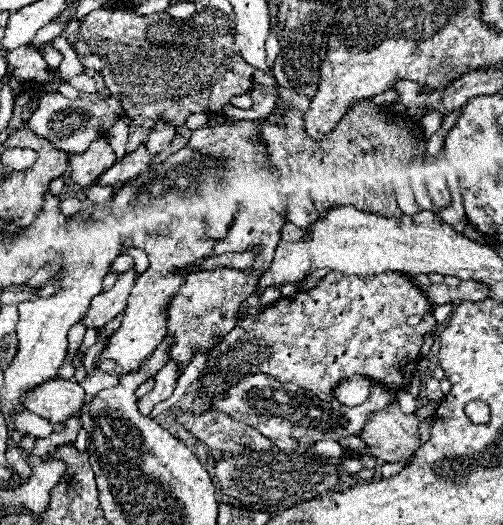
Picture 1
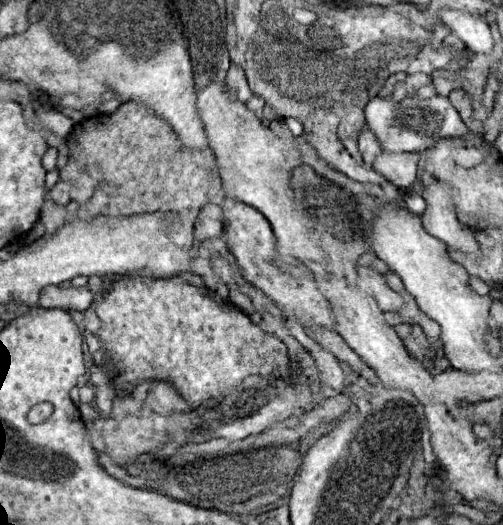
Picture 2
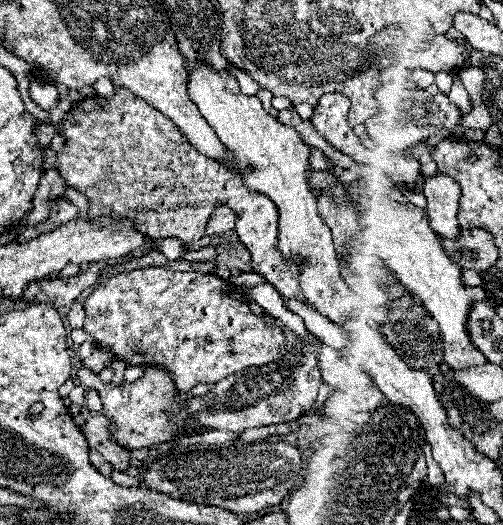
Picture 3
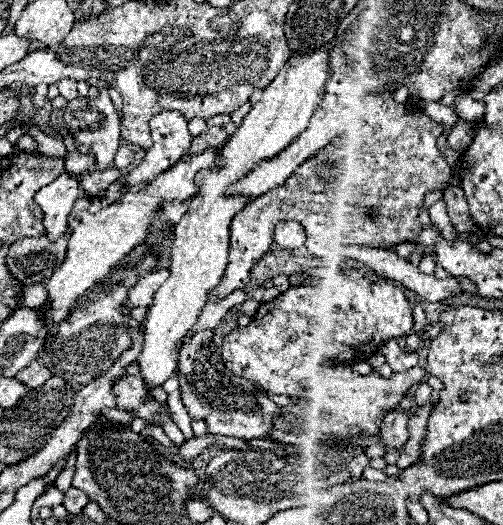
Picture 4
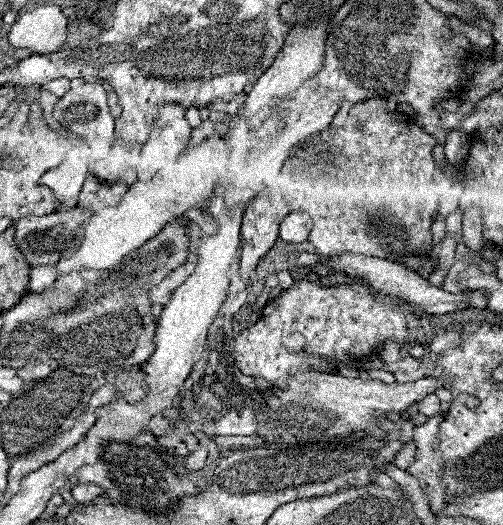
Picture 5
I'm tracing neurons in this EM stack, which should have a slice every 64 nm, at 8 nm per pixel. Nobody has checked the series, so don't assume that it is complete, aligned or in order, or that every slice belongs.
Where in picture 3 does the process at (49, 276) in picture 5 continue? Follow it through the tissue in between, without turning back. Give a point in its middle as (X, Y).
(470, 279)

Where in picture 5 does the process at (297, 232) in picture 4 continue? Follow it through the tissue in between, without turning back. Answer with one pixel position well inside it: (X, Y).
(298, 227)

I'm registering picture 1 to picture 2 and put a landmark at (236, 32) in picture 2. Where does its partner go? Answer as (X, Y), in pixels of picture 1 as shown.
(265, 39)

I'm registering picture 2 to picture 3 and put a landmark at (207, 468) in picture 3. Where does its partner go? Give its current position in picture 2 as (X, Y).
(215, 472)

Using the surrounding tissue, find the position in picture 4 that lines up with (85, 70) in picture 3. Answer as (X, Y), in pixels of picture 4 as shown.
(419, 79)

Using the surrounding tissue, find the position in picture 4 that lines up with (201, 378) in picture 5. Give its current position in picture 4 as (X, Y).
(188, 377)

